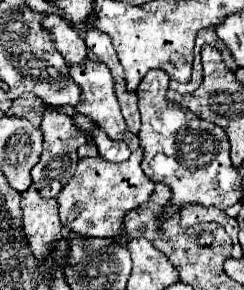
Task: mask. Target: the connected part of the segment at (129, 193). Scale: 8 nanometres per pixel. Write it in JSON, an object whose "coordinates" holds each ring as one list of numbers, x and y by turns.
{"coordinates":[[135,150,129,160,121,164,111,164,101,156,81,158,77,162,73,178,63,188,59,202,61,224,81,236,101,236,101,238,117,238,123,234,123,216,147,202,153,192,153,182,141,170,143,150]]}

